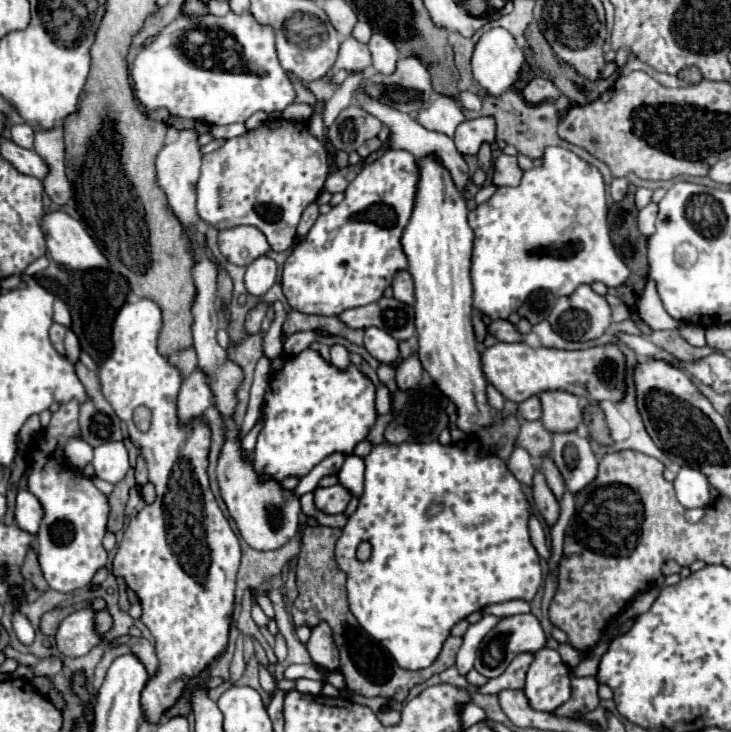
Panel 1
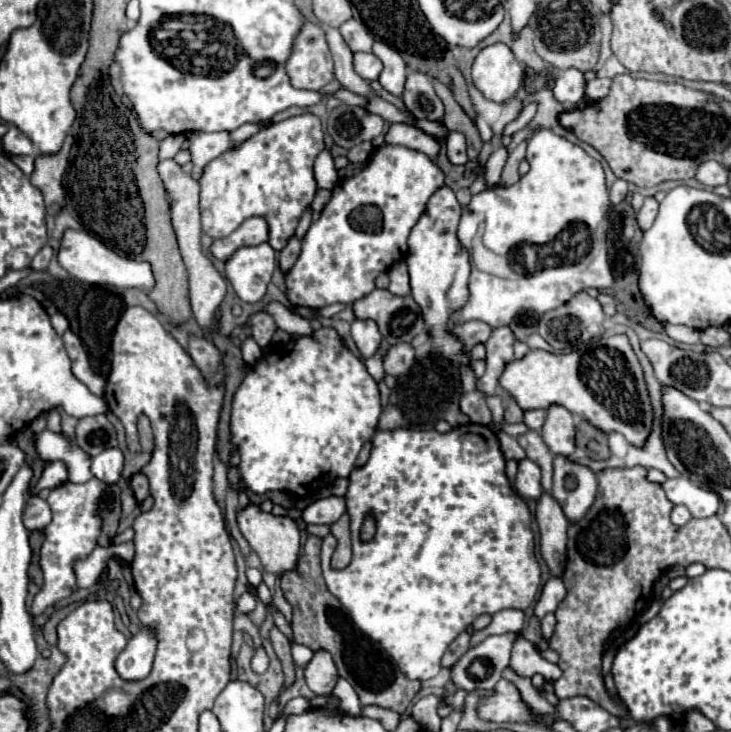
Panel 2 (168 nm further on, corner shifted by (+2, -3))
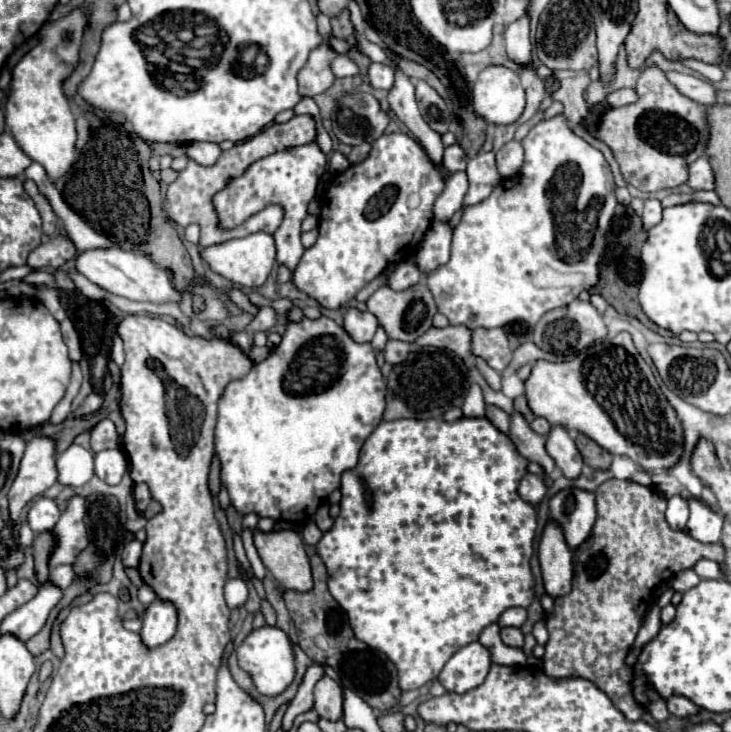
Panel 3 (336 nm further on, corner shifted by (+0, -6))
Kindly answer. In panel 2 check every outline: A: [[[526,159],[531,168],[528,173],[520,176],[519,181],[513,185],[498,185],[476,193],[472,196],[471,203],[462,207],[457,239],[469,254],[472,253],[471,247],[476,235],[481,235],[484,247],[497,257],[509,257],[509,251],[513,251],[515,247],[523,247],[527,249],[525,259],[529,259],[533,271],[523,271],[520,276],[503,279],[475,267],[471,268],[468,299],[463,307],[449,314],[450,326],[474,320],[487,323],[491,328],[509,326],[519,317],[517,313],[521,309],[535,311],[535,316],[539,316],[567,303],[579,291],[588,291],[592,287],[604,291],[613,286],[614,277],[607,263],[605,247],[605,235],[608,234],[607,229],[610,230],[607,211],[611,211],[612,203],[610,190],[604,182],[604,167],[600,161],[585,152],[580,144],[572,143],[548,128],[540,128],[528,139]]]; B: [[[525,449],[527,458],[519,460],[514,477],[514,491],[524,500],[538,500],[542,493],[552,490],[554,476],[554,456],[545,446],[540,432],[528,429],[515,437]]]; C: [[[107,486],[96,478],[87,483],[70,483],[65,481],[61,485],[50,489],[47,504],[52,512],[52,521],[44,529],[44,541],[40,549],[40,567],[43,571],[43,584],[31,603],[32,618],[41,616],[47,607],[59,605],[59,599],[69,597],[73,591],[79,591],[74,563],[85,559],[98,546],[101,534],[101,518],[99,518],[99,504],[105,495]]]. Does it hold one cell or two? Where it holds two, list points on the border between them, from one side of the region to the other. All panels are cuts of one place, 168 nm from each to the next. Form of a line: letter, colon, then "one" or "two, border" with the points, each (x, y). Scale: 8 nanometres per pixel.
A: one
B: two, border (527, 458), (530, 458), (539, 468), (540, 482), (544, 491)
C: one

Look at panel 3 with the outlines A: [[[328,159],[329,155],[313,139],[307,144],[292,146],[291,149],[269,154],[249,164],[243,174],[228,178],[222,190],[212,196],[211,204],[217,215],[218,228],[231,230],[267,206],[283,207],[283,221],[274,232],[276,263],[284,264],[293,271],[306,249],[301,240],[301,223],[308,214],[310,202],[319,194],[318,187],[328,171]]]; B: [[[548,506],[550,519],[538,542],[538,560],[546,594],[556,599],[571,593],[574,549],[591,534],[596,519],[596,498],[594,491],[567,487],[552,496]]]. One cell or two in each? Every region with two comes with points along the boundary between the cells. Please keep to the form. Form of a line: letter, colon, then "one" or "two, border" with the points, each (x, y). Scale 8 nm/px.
A: one
B: two, border (550, 519), (554, 519), (558, 523), (566, 543), (573, 549)

